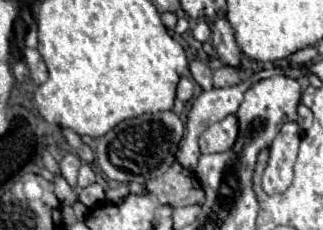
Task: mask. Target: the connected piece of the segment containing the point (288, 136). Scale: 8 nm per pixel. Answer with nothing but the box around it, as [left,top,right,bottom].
[263,123,303,195]

